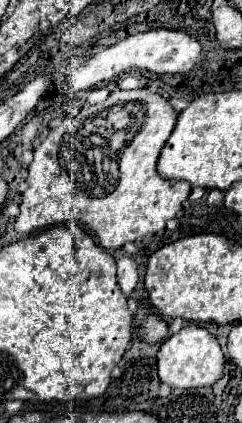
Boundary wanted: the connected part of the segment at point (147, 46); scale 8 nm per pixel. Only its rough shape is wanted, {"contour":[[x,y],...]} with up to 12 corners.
{"contour":[[153,29],[99,51],[67,77],[93,89],[129,69],[157,75],[201,65],[189,33]]}

